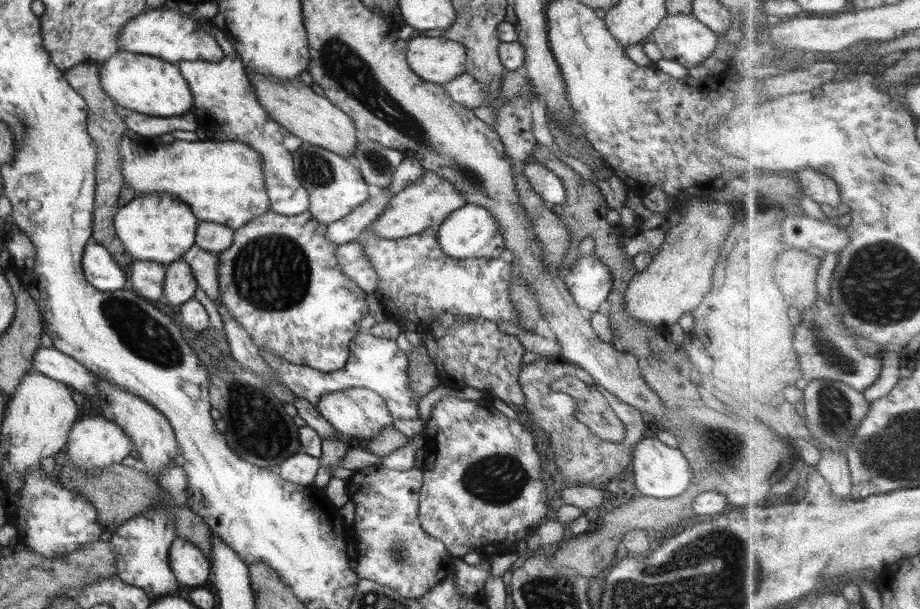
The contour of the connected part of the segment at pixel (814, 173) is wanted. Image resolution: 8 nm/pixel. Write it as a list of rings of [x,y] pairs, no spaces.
[[[804,168],[798,172],[799,180],[804,187],[804,193],[816,203],[828,204],[838,208],[845,204],[838,181],[816,168]]]

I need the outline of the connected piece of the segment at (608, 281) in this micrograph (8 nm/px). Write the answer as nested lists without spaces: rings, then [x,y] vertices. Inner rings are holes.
[[[591,240],[583,242],[578,249],[582,253],[579,262],[567,270],[563,281],[578,308],[586,307],[594,314],[604,308],[612,288],[612,275],[609,269],[593,256]]]

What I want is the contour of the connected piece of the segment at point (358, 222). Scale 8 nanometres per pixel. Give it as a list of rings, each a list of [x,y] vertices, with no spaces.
[[[382,189],[380,194],[372,196],[362,207],[356,208],[344,219],[326,225],[326,238],[332,244],[338,245],[356,242],[363,235],[363,231],[382,215],[391,198],[389,189]]]

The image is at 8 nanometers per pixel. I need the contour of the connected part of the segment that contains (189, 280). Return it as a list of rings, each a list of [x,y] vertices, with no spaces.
[[[182,259],[166,266],[166,268],[162,288],[168,304],[181,305],[194,299],[198,283],[192,275],[192,268]]]

